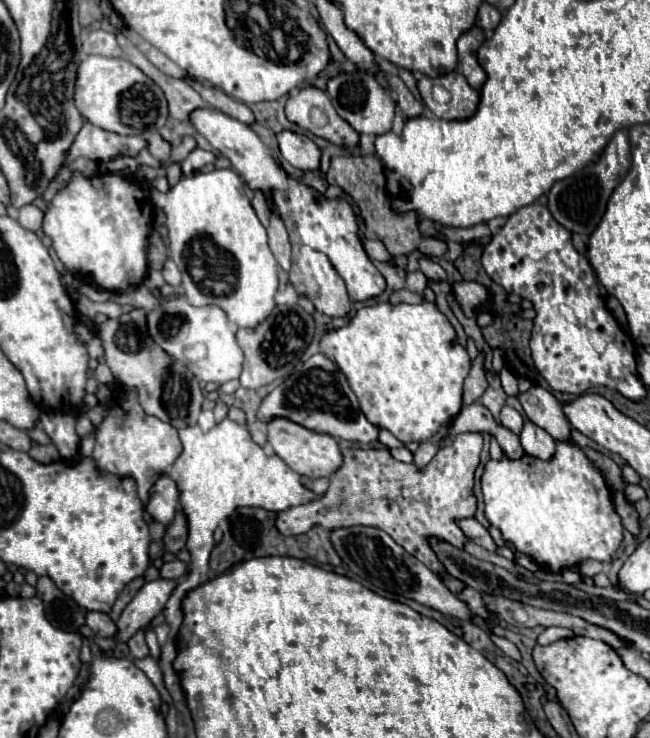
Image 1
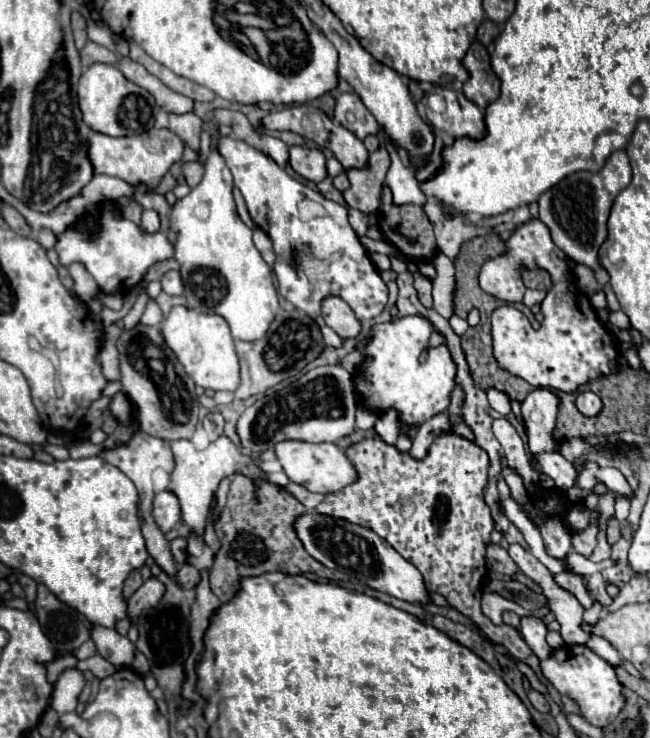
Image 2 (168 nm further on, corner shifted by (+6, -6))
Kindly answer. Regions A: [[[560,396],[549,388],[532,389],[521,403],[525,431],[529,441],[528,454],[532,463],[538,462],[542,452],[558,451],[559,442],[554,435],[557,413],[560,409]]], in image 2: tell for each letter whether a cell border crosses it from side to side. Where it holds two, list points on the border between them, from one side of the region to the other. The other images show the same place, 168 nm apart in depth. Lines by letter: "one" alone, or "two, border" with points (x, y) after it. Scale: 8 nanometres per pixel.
A: one

